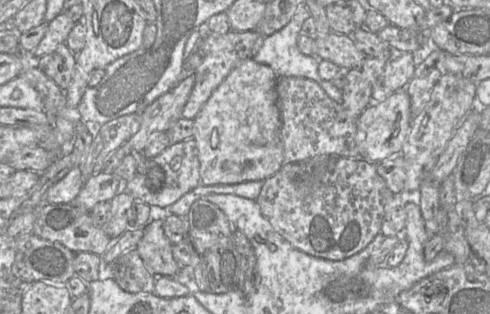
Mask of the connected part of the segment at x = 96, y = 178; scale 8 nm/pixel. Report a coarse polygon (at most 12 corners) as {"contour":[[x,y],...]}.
{"contour":[[100,172],[85,178],[72,204],[87,209],[125,193],[127,181]]}

